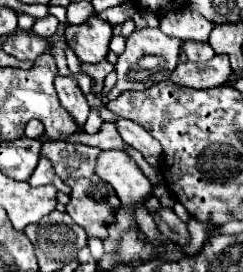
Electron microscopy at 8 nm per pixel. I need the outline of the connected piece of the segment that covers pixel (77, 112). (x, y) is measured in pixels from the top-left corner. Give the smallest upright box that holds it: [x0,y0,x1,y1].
[54,74,90,126]

